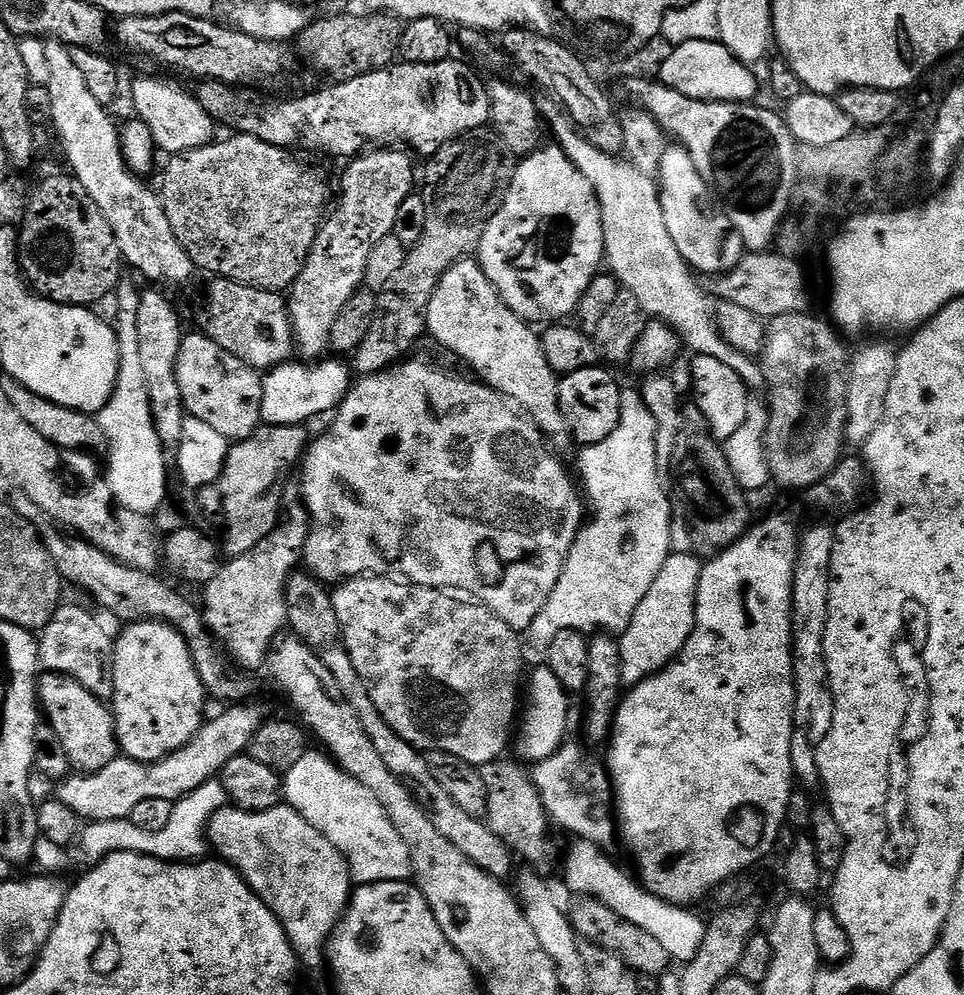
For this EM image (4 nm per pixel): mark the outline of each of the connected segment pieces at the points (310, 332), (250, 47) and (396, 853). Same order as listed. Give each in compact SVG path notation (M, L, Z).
M380 146L375 150L365 150L349 163L352 165L345 170L344 181L340 184L340 201L336 209L334 204L321 223L310 254L287 293L294 344L305 361L319 361L329 351L330 330L334 330L342 306L350 302L353 294L361 291L366 262L370 262L374 246L378 246L382 238L395 233L398 206L413 195L412 183L416 180L413 153L408 150L399 152L396 148L399 147Z
M181 12L157 16L121 16L114 24L114 38L116 36L124 47L153 56L162 64L169 64L199 78L219 80L222 84L233 86L248 86L253 83L251 80L276 80L283 72L295 70L298 56L291 43L250 38L250 34L242 34L237 28L216 22L212 18Z
M305 751L298 758L298 762L287 765L282 776L282 783L284 786L283 799L286 801L287 807L302 814L302 818L306 818L306 822L310 822L310 826L314 826L314 830L318 830L318 834L322 834L344 855L357 885L377 884L391 880L411 881L413 879L410 850L406 846L402 834L398 834L398 830L394 830L394 822L390 822L390 818L378 802L378 798L374 798L374 794L370 794L370 790L366 790L366 786L362 786L362 782L358 782L349 772L344 771L331 755L323 756L320 752Z

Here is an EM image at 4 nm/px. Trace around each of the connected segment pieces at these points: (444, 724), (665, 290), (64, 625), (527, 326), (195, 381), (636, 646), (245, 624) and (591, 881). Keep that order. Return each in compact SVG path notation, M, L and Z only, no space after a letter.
M388 574L354 576L345 579L340 586L340 589L335 589L332 592L332 601L334 602L334 614L338 614L338 622L340 623L342 647L348 652L350 662L354 662L354 670L358 670L358 678L362 678L374 706L382 714L384 721L407 744L412 744L421 750L435 750L446 754L454 754L454 758L462 758L462 762L477 766L501 759L507 753L504 751L510 748L510 741L514 736L514 725L518 720L516 703L519 700L521 703L522 700L522 677L525 672L524 648L520 645L521 633L517 629L511 628L506 621L498 618L483 604L473 602L452 590L413 584L400 578L393 578Z
M545 99L539 101L540 114L546 121L551 135L552 132L556 135L555 143L562 151L567 152L568 157L574 162L578 171L592 183L592 188L595 189L596 196L600 199L600 209L602 210L602 220L604 222L604 255L607 267L612 267L609 268L611 275L615 276L625 289L636 295L643 311L649 317L666 321L674 326L685 349L693 348L693 353L696 356L709 356L710 358L718 358L718 362L726 362L726 366L730 366L744 379L749 389L763 389L765 378L761 365L751 355L739 352L738 349L731 347L720 329L717 301L713 299L705 285L704 289L696 281L698 279L697 273L689 268L688 263L682 258L678 246L674 244L674 238L670 236L670 230L666 228L666 218L660 205L660 188L657 181L649 173L636 167L631 160L621 158L616 154L606 153L596 144L592 144L587 135L577 128L576 123L572 121L572 117L555 99Z
M67 604L56 609L50 622L39 633L40 668L72 676L101 700L111 701L113 633L108 633L86 609Z
M475 259L459 260L457 264L450 266L450 270L446 270L446 274L442 274L430 298L430 306L426 310L426 332L429 337L432 335L442 347L449 348L458 359L465 360L477 372L475 375L489 388L496 389L519 405L537 424L540 431L557 445L570 440L568 420L562 414L558 402L558 373L553 370L546 358L537 329L529 321L514 314L510 306L506 306L500 291L493 286L487 273L484 272L483 265Z
M189 331L178 350L176 377L178 390L182 390L185 413L202 418L202 422L214 426L214 430L229 442L250 438L262 424L261 373L226 352L217 340L200 332Z
M678 552L669 553L658 578L630 618L630 626L619 633L620 665L625 686L641 684L646 677L655 676L667 668L679 657L696 628L697 586L703 563L695 553Z
M285 499L280 523L254 550L231 557L216 569L216 575L203 585L204 623L226 649L227 655L236 660L241 669L265 667L279 634L288 624L286 590L288 579L301 567L304 547L308 544L308 531L313 531L312 518L303 499Z
M573 839L571 843L572 849L563 857L562 868L564 864L564 880L568 883L572 894L593 896L595 900L610 906L620 918L634 922L634 926L646 930L658 942L662 942L669 961L676 963L677 960L677 965L680 966L689 964L694 954L698 954L698 949L702 946L702 938L708 929L705 917L700 917L691 907L671 904L649 892L631 871L623 872L604 853L607 851L601 845L577 839Z

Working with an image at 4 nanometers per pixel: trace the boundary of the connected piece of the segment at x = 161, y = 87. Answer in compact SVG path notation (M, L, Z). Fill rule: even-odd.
M140 76L132 84L132 104L139 119L147 122L161 153L189 152L213 143L217 139L218 125L204 109L199 95L187 92L176 80L163 80L160 76Z

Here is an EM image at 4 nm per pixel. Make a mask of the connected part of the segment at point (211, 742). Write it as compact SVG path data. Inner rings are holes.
M240 702L228 706L221 716L205 719L204 723L176 752L166 758L155 760L152 764L144 764L140 760L117 758L110 766L102 766L97 772L72 774L59 781L55 799L61 800L70 810L74 810L85 821L102 821L124 819L132 815L138 802L146 802L146 798L166 798L177 802L198 790L208 780L213 780L223 773L224 768L236 756L245 751L248 743L257 739L258 733L265 723L264 712L253 702Z

